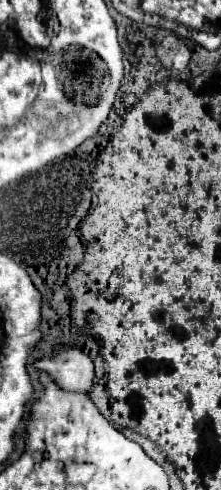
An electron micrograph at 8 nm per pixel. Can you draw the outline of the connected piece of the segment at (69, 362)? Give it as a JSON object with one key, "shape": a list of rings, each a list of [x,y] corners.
{"shape":[[[61,347],[33,363],[37,369],[47,371],[55,383],[67,391],[89,393],[93,385],[93,361],[77,347]]]}

